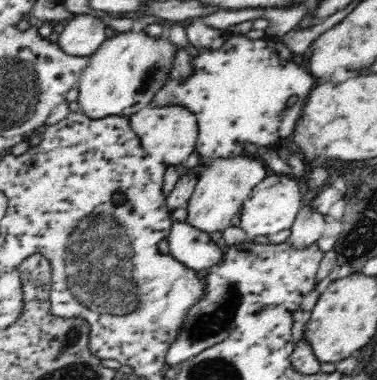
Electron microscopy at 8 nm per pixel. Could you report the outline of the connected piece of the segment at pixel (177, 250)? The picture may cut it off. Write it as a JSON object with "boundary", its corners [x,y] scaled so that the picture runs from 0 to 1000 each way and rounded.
{"boundary":[[[456,579],[443,637],[451,671],[523,716],[594,689],[594,658],[562,632],[557,613],[525,605],[493,582]]]}

